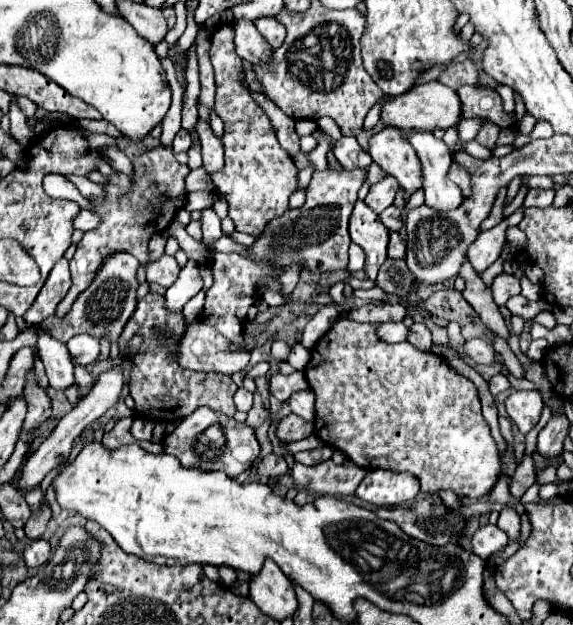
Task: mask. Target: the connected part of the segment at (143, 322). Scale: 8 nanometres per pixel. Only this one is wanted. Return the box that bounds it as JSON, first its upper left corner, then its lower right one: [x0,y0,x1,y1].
[119,294,237,422]

